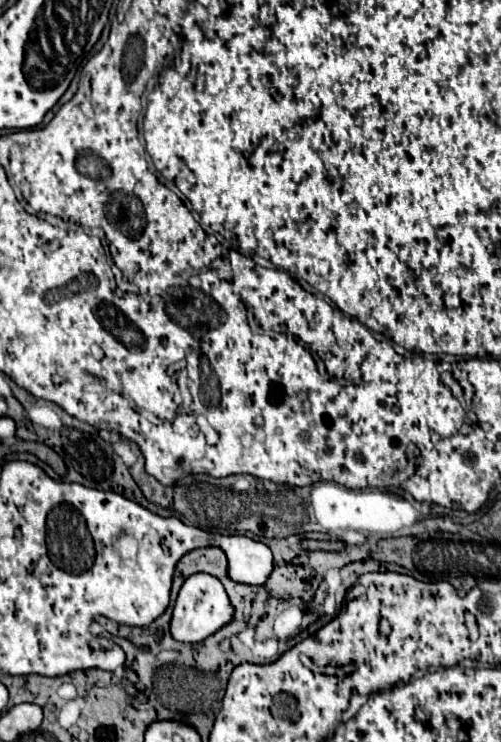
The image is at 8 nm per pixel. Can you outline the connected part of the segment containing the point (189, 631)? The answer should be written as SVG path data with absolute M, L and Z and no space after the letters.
M191 575L177 595L175 613L171 619L171 635L183 643L201 643L213 633L217 633L221 627L231 623L233 617L235 609L221 581L213 575Z

